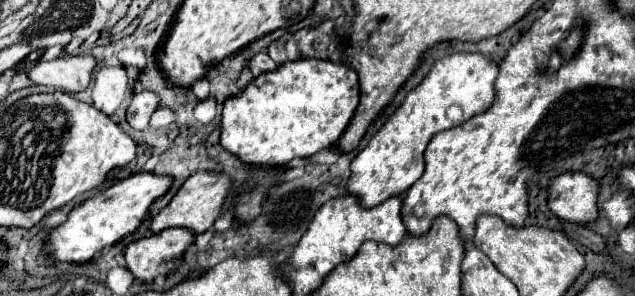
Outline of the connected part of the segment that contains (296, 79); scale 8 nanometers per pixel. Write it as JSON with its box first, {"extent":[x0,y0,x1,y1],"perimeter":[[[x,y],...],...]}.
{"extent":[221,59,359,165],"perimeter":[[[299,59],[277,67],[275,71],[261,73],[239,95],[229,97],[223,103],[221,119],[221,145],[243,163],[257,165],[285,165],[295,157],[311,157],[321,149],[331,147],[345,127],[349,125],[355,107],[359,103],[357,73],[343,63],[331,63],[323,59]]]}

